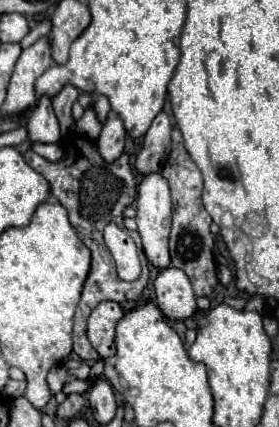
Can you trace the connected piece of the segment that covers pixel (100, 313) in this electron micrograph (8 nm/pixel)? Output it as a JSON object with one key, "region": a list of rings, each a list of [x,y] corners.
{"region":[[[103,301],[91,311],[87,319],[89,343],[97,349],[101,359],[111,357],[115,353],[113,337],[115,337],[115,325],[121,317],[123,317],[123,309],[119,303]]]}

